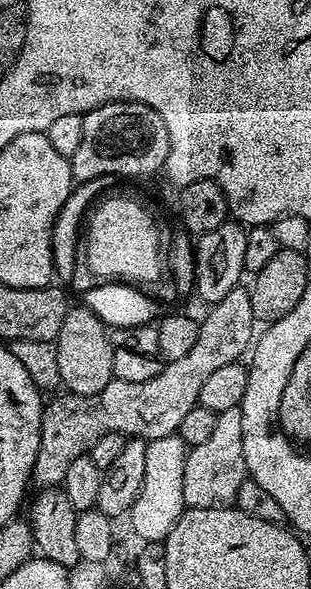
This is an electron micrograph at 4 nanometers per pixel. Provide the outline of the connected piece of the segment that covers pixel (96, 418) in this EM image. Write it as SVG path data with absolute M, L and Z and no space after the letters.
M240 285L232 289L229 293L225 293L225 297L221 297L221 301L217 301L216 303L210 304L210 311L208 313L208 317L206 320L204 320L203 323L199 324L199 332L197 333L197 342L193 344L193 349L189 349L189 353L185 353L185 357L177 357L176 359L164 362L163 365L163 371L161 373L157 373L157 377L149 377L149 381L121 381L120 379L112 379L111 383L109 385L105 385L105 389L101 389L101 393L93 393L92 395L72 395L70 393L63 393L60 394L58 397L60 399L55 399L46 404L43 408L43 420L41 421L41 433L39 434L39 448L37 449L37 457L35 458L35 464L33 465L33 469L31 470L31 478L33 480L34 486L36 488L42 489L45 487L57 487L60 486L63 482L63 478L65 477L65 469L69 469L69 465L73 465L73 461L77 461L77 457L81 457L82 455L88 454L92 449L93 445L97 445L97 441L101 441L101 437L105 437L109 432L117 433L118 435L126 435L128 437L138 437L141 439L146 439L148 441L153 440L153 439L161 439L165 437L166 435L173 435L176 434L179 430L179 426L181 425L181 421L183 418L189 414L189 409L193 409L196 407L199 401L199 394L201 393L201 384L204 383L204 381L215 372L217 369L222 369L224 365L229 365L230 363L237 363L240 362L248 354L249 348L252 346L253 340L256 338L257 335L257 330L255 331L255 327L257 328L257 321L253 317L253 301L251 300L251 292L248 290L246 286Z

